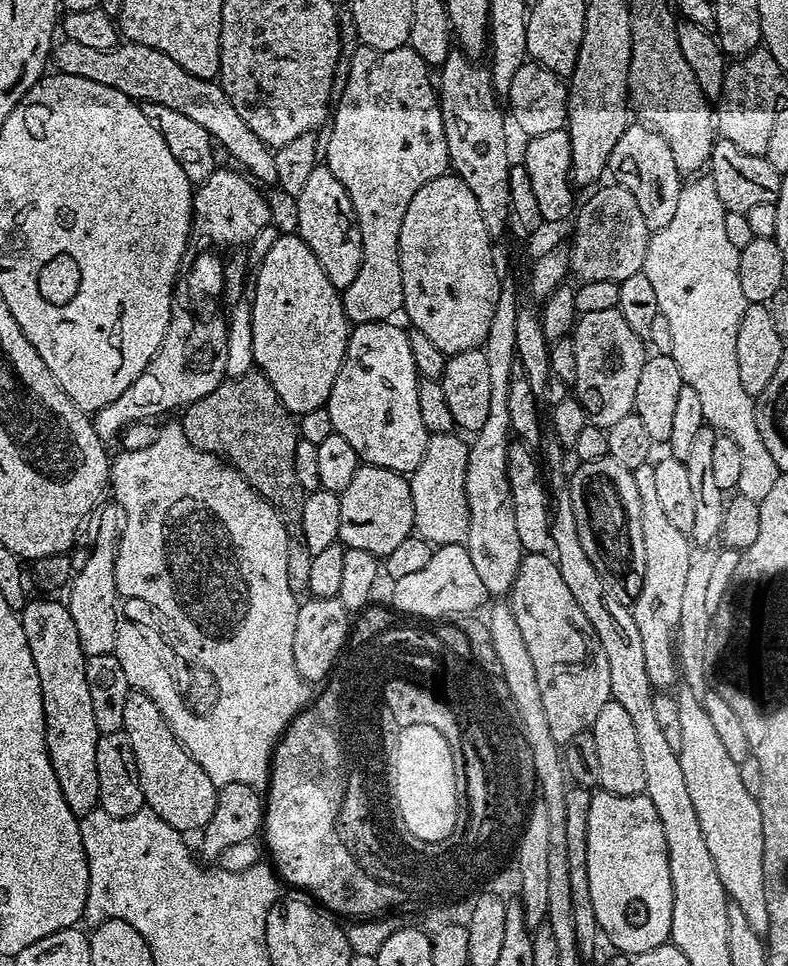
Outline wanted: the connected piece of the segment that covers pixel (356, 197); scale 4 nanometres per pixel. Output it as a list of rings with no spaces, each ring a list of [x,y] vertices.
[[[357,47],[348,64],[348,77],[344,89],[339,89],[334,111],[330,116],[332,129],[328,132],[328,144],[323,145],[322,156],[326,167],[342,182],[356,215],[356,225],[362,238],[362,258],[358,275],[350,286],[343,289],[344,317],[353,325],[379,324],[393,319],[395,312],[404,307],[404,287],[400,269],[400,235],[402,218],[406,218],[406,206],[410,198],[434,178],[449,171],[446,134],[442,126],[440,101],[434,80],[428,77],[429,65],[414,54],[410,47],[379,52],[377,48]]]

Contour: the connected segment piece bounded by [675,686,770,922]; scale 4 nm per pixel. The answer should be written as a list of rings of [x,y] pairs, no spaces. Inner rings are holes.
[[[684,686],[681,692],[675,693],[678,702],[678,722],[682,725],[682,774],[686,777],[686,787],[690,789],[690,798],[694,802],[694,810],[698,810],[698,822],[702,826],[702,834],[706,838],[706,846],[710,846],[710,858],[714,858],[714,866],[722,878],[724,888],[729,897],[742,904],[741,911],[750,922],[767,921],[770,916],[770,889],[764,867],[764,813],[760,810],[760,801],[746,790],[746,782],[742,782],[740,765],[726,754],[726,746],[722,746],[722,738],[718,738],[718,730],[710,722],[701,697],[693,689]]]

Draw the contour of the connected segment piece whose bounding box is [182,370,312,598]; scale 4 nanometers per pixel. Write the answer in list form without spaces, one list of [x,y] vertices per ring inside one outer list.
[[[259,370],[251,371],[245,376],[224,379],[214,391],[206,394],[206,398],[189,404],[182,412],[182,427],[195,448],[223,458],[238,469],[244,481],[263,500],[272,503],[288,535],[286,570],[290,590],[300,598],[310,586],[312,551],[306,546],[306,538],[302,538],[302,506],[306,493],[298,482],[298,474],[294,474],[298,424],[293,413],[278,398],[274,386],[270,386]]]

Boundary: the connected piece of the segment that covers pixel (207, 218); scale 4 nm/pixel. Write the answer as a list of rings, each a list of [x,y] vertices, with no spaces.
[[[217,167],[192,193],[192,226],[217,249],[240,248],[251,245],[252,239],[264,226],[272,223],[270,206],[265,195],[241,171],[231,172]]]

